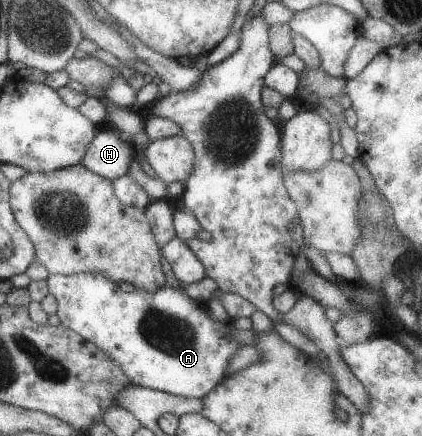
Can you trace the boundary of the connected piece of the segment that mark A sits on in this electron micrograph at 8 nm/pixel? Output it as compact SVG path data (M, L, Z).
M100 272L49 275L46 280L48 293L57 301L55 314L60 323L102 350L105 356L121 367L133 385L182 397L203 398L227 377L228 364L241 347L229 336L232 329L230 321L221 323L213 320L206 304L192 299L181 288L163 286L154 291L137 288L124 291L118 283L110 281Z

